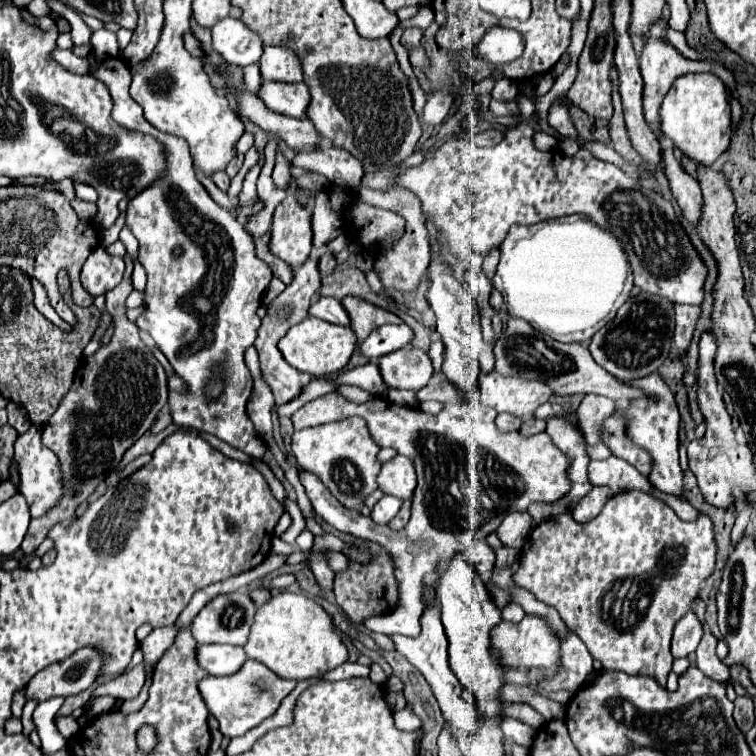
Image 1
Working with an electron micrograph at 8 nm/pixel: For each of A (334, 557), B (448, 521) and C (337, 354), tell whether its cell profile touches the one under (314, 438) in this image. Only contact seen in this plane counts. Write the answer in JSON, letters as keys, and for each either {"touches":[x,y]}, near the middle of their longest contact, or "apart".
{"A":"apart","B":{"touches":[341,420]},"C":"apart"}

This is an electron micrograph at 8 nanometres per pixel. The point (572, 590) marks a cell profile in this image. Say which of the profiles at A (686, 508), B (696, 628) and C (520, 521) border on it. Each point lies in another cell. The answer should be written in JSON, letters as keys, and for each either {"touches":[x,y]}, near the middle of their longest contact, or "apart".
{"A":{"touches":[674,510]},"B":{"touches":[672,633]},"C":{"touches":[528,537]}}

